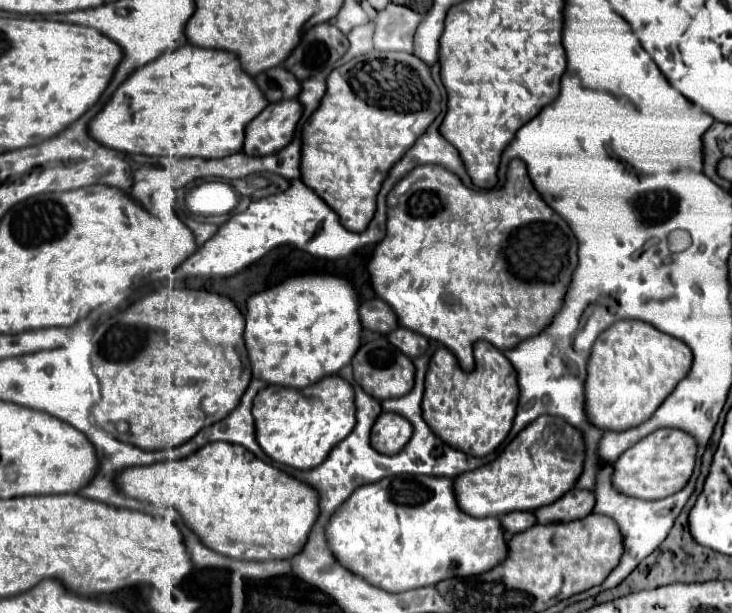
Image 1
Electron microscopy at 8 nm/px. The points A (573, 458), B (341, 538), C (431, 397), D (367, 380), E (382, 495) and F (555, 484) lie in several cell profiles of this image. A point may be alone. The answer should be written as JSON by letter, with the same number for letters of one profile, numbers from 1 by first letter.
{"A":1,"B":2,"C":3,"D":4,"E":2,"F":1}

